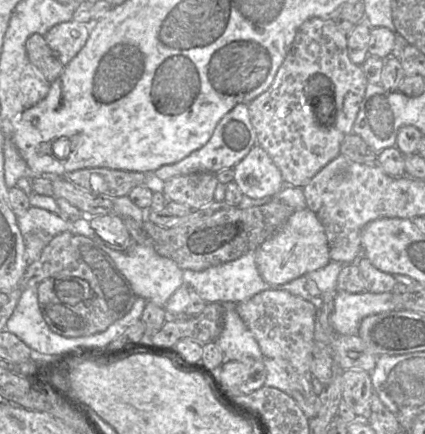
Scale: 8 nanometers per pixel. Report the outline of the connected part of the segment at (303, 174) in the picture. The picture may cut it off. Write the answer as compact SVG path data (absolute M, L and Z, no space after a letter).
M311 18L300 25L271 86L248 104L257 145L279 169L285 185L303 188L325 165L340 155L341 142L352 133L367 85L361 66L349 59L347 36L332 19Z

